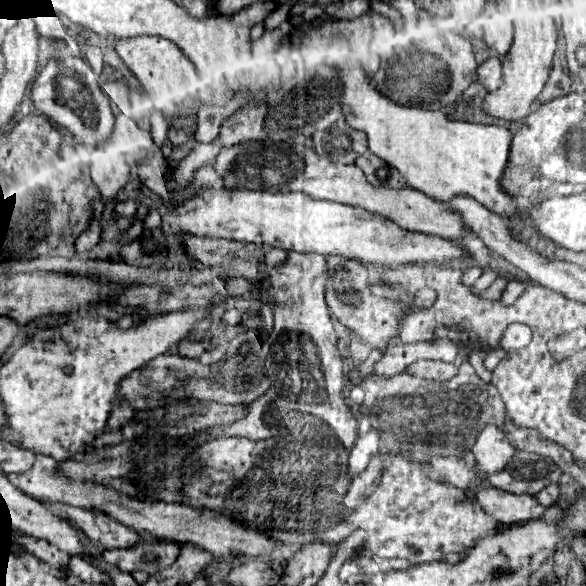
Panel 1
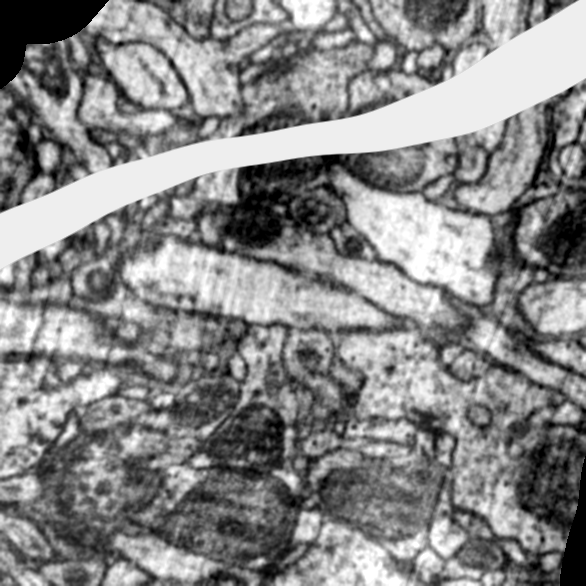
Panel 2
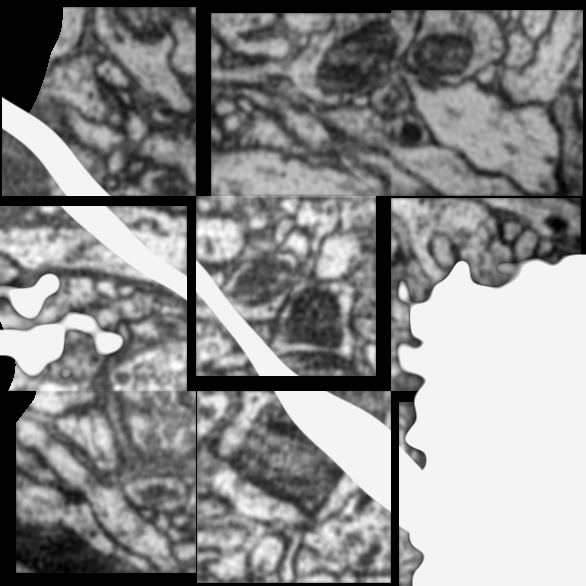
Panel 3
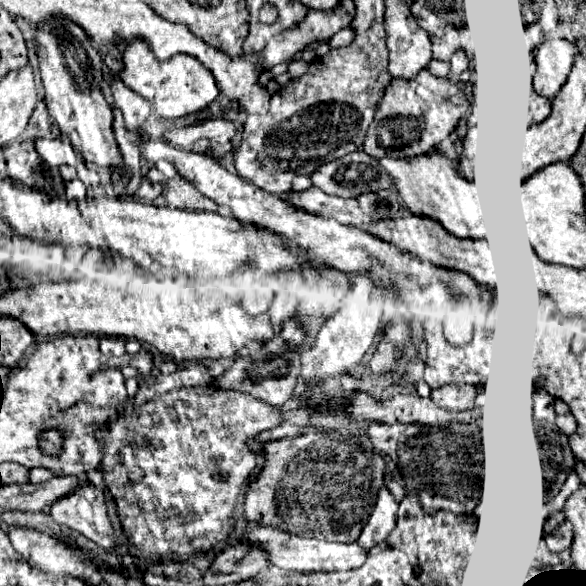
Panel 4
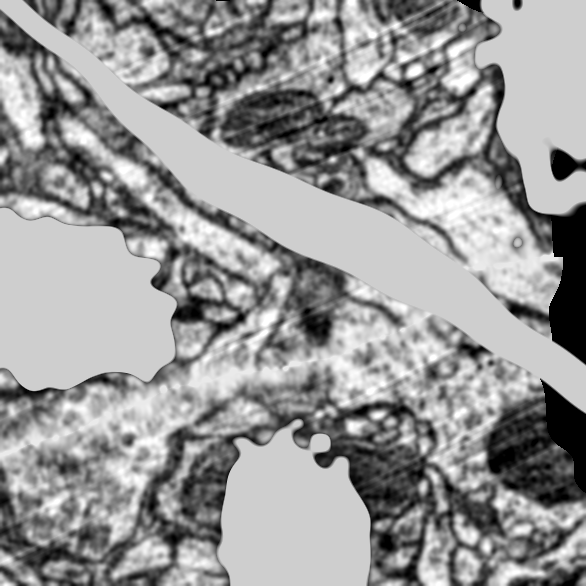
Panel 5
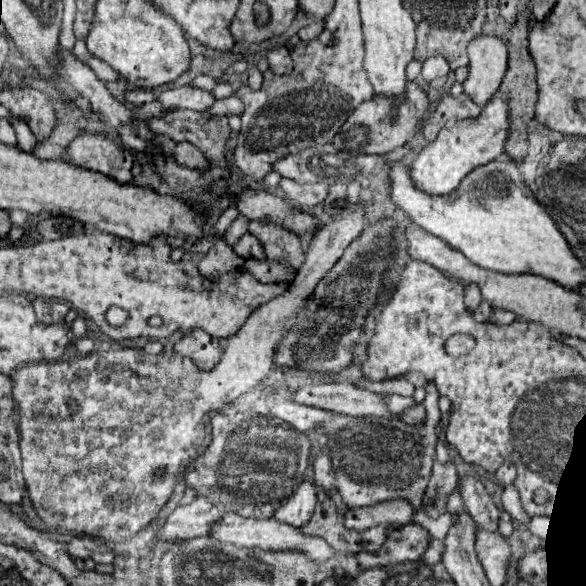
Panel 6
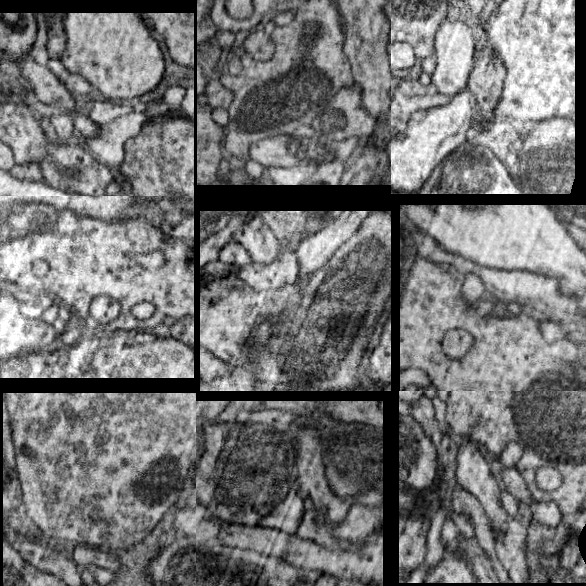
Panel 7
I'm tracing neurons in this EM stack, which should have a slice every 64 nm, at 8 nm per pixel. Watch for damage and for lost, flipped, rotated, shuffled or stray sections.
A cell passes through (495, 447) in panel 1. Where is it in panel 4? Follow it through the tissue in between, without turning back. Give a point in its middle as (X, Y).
(584, 510)

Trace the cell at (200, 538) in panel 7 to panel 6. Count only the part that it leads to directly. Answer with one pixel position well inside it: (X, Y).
(187, 523)

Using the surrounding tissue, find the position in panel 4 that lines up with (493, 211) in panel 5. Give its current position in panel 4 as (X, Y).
(583, 216)

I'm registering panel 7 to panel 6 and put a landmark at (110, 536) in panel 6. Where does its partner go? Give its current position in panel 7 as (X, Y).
(114, 541)

